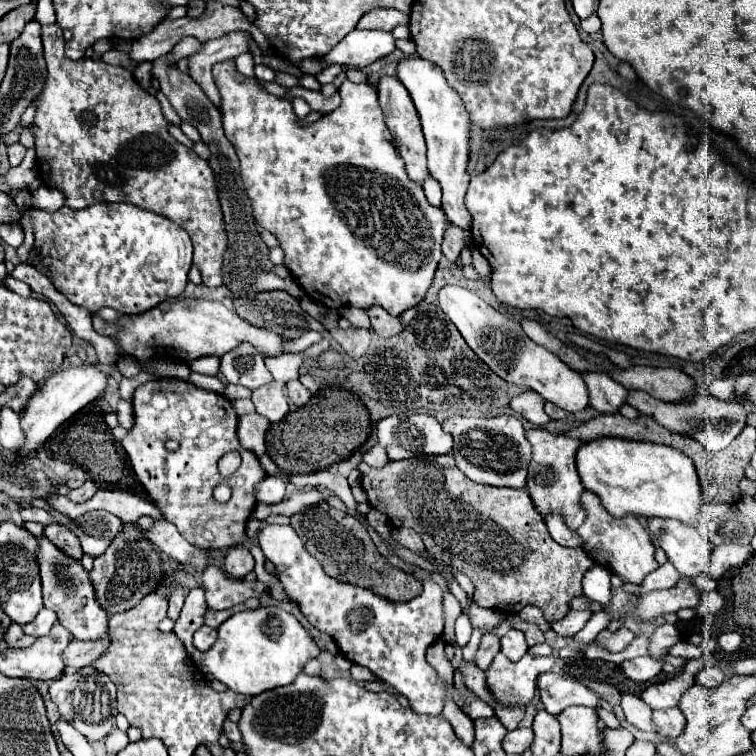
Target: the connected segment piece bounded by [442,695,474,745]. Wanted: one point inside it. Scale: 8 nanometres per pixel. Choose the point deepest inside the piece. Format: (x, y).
(461, 723)

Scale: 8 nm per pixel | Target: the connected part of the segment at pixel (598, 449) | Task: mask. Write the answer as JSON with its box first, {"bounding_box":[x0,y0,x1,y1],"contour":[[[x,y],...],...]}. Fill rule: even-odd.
{"bounding_box":[576,437,702,525],"contour":[[[600,437],[600,441],[588,441],[580,445],[576,467],[580,469],[584,487],[596,493],[606,511],[614,517],[666,517],[688,525],[698,525],[698,513],[702,507],[702,487],[698,473],[692,461],[670,445],[646,441],[638,443],[622,437]]]}

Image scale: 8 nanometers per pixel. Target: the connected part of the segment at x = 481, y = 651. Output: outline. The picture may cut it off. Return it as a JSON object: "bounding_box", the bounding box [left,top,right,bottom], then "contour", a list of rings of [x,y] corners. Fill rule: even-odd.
{"bounding_box":[474,635,500,671],"contour":[[[484,635],[480,639],[480,645],[478,645],[478,653],[474,657],[476,665],[486,671],[494,659],[494,655],[500,651],[500,639],[498,637],[490,637],[490,635]]]}

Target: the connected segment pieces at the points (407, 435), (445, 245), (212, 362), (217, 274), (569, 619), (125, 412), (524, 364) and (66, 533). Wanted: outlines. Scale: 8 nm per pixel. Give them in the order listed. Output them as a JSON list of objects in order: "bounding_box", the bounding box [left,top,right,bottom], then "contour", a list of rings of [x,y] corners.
[{"bounding_box":[376,415,452,461],"contour":[[[410,415],[406,419],[402,417],[386,417],[376,423],[378,431],[378,443],[384,445],[388,459],[398,461],[398,459],[410,459],[420,453],[424,455],[444,455],[452,451],[452,435],[444,433],[440,423],[432,415]]]},{"bounding_box":[442,221,466,261],"contour":[[[448,221],[448,229],[444,233],[444,241],[442,241],[442,253],[448,257],[448,261],[456,261],[460,251],[466,247],[464,241],[464,231],[458,225],[452,225]]]},{"bounding_box":[190,357,220,375],"contour":[[[200,357],[198,361],[190,363],[190,369],[202,375],[218,375],[218,367],[220,367],[220,359],[216,357]]]},{"bounding_box":[32,25,228,287],"contour":[[[58,25],[42,26],[43,56],[48,77],[42,93],[34,99],[36,117],[32,123],[36,159],[44,185],[58,187],[66,195],[70,209],[84,209],[98,201],[132,203],[140,209],[164,215],[188,231],[194,245],[194,265],[202,273],[206,287],[222,285],[222,257],[228,247],[224,219],[212,167],[192,149],[180,145],[168,133],[168,121],[160,111],[156,97],[146,93],[134,75],[124,67],[108,65],[100,59],[72,61],[64,55],[64,37]]]},{"bounding_box":[552,611,592,637],"contour":[[[570,611],[564,619],[552,623],[552,631],[560,637],[574,637],[574,633],[578,633],[590,617],[592,611]]]},{"bounding_box":[116,399,134,429],"contour":[[[120,399],[116,415],[118,415],[118,421],[120,421],[120,425],[124,429],[132,429],[132,425],[134,425],[134,413],[132,413],[132,403],[130,401]]]},{"bounding_box":[438,285,588,413],"contour":[[[444,285],[438,291],[438,303],[446,317],[456,325],[468,347],[502,379],[514,385],[524,385],[530,391],[540,393],[546,401],[554,403],[556,407],[578,413],[588,407],[588,389],[582,377],[564,365],[552,351],[534,343],[520,327],[520,323],[508,319],[508,315],[496,311],[494,307],[486,305],[478,295],[472,291],[458,287],[458,285]]]},{"bounding_box":[44,525,84,561],"contour":[[[48,525],[44,529],[44,537],[48,537],[48,541],[52,541],[60,551],[68,553],[72,559],[76,561],[82,559],[84,553],[80,549],[80,541],[70,529],[64,529],[62,525]]]}]

